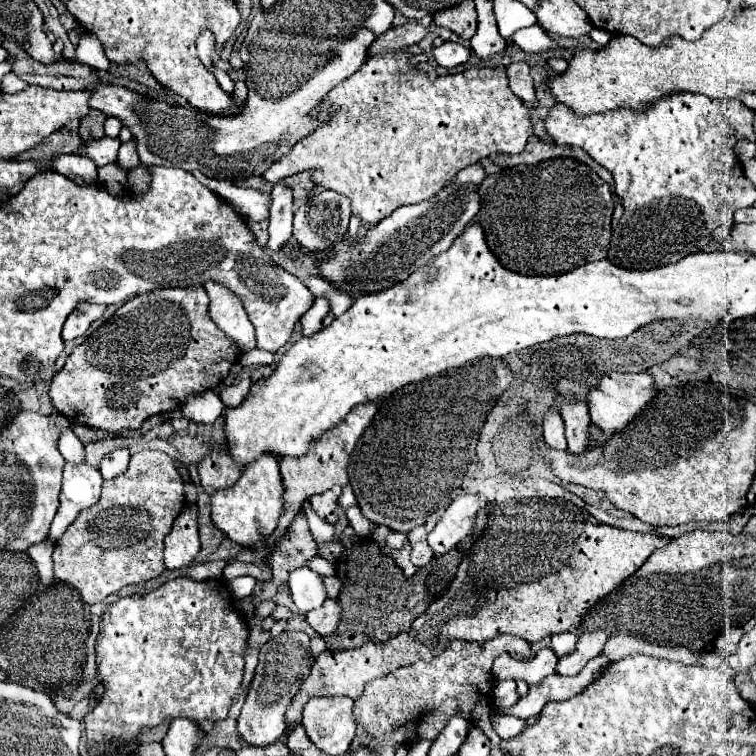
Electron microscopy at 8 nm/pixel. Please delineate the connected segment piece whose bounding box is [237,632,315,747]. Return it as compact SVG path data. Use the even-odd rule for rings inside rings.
M282 632L263 645L251 681L251 691L247 693L241 715L237 719L237 735L245 743L251 743L255 747L269 747L285 735L285 709L305 681L309 669L313 667L313 661L315 657L311 653L310 638L302 632Z

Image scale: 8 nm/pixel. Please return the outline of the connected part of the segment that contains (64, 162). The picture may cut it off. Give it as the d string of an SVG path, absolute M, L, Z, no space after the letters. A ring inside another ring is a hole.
M61 155L53 161L51 169L69 177L77 185L95 185L99 183L97 169L93 169L93 161L81 155Z

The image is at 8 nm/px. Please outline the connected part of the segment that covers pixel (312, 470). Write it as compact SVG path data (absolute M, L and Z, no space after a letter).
M373 403L371 405L359 405L341 421L341 425L327 431L323 435L323 439L319 439L315 445L311 445L311 449L305 457L299 457L299 459L283 457L279 461L283 483L285 483L285 513L281 515L275 533L267 539L267 545L273 545L281 537L281 533L285 531L283 527L287 527L293 521L295 511L299 509L303 499L309 499L309 495L325 493L333 485L345 485L347 483L347 455L353 451L353 445L357 443L361 433L367 429L367 425L371 425L375 413L377 413L377 405L373 405Z

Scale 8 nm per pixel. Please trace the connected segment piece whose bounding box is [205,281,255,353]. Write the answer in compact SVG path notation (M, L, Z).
M207 281L207 295L211 299L209 313L211 319L241 347L243 353L255 349L255 329L243 309L235 293L231 293L225 285L215 281Z

